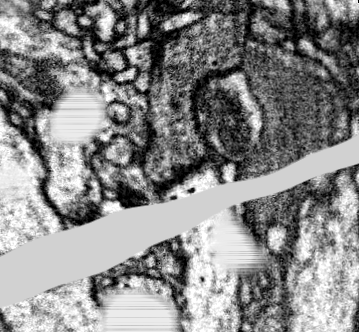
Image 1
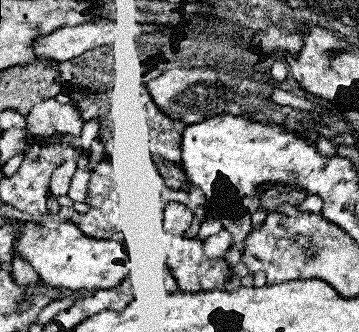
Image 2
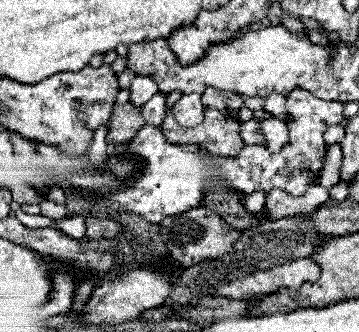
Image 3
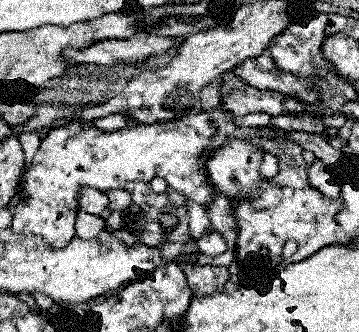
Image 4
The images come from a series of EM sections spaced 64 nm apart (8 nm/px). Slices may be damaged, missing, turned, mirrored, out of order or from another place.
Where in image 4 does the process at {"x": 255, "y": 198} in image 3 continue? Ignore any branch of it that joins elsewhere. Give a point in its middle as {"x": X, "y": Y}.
{"x": 120, "y": 120}

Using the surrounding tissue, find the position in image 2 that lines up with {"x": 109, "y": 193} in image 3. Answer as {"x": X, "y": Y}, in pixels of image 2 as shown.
{"x": 268, "y": 151}

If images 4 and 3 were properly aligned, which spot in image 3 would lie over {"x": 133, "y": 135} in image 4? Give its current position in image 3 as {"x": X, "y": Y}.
{"x": 227, "y": 196}

